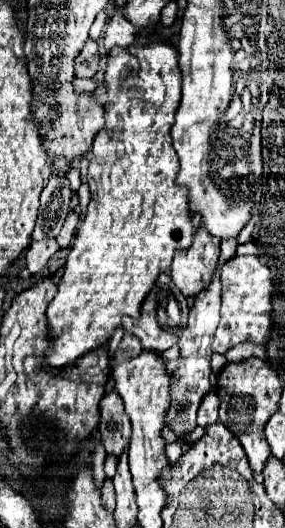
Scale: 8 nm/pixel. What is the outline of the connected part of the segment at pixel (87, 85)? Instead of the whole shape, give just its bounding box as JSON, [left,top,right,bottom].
[73,79,98,94]

